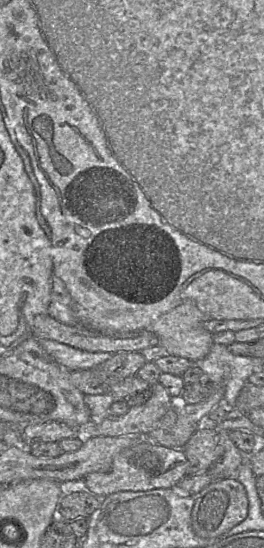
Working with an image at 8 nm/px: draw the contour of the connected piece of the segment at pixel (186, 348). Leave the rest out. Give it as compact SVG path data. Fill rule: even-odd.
M186 300L157 318L149 329L169 355L200 361L214 344L213 334L204 328L207 320L192 300Z

